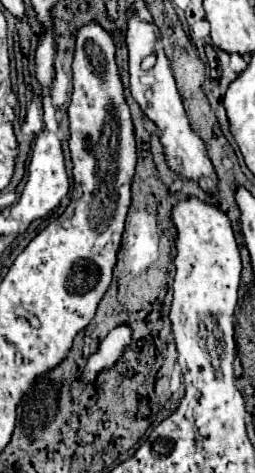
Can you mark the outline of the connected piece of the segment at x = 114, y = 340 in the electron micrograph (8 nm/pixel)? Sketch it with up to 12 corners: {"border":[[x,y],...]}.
{"border":[[127,323],[111,329],[87,359],[83,383],[93,385],[101,371],[115,367],[131,345]]}

